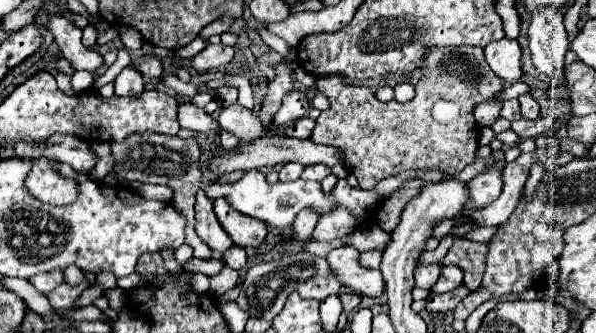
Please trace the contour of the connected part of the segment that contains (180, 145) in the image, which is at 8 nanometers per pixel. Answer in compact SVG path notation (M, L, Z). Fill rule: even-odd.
M143 134L143 136L129 136L123 144L111 144L115 156L115 174L119 182L123 180L139 180L145 184L163 184L173 190L171 204L185 216L185 244L193 248L193 256L207 260L211 250L207 244L195 234L195 194L201 188L201 168L199 168L199 146L195 138L179 138L179 136L163 136L163 134Z

